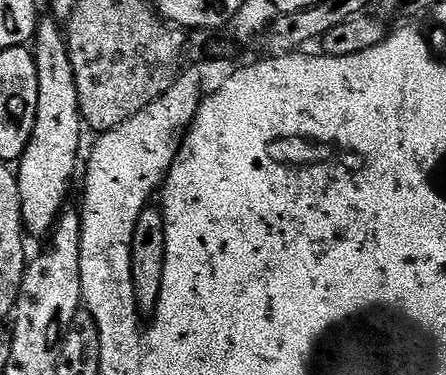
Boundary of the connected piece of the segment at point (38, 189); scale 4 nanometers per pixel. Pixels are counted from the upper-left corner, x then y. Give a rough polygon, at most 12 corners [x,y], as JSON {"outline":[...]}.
{"outline":[[36,25],[20,219],[47,237],[77,175],[80,107],[68,45]]}

